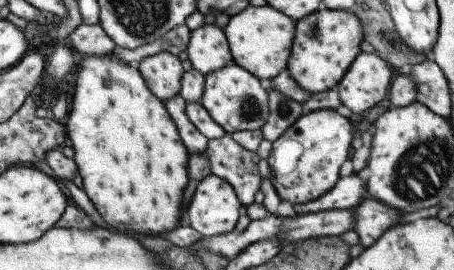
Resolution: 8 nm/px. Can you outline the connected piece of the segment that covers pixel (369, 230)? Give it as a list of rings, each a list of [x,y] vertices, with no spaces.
[[[367,196],[353,212],[353,229],[359,235],[359,244],[369,248],[385,230],[397,224],[402,212]]]

